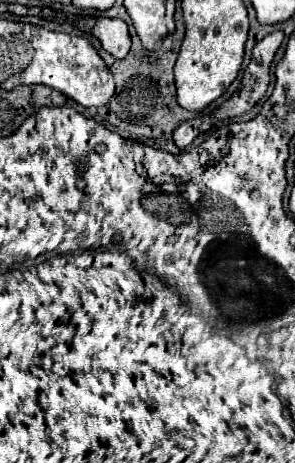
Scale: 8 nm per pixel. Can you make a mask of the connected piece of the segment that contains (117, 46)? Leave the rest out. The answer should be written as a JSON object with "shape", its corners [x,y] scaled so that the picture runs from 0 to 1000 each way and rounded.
{"shape":[[[322,39],[315,60],[302,69],[342,91],[349,108],[383,125],[417,125],[444,104],[444,78],[431,48],[403,39]]]}

